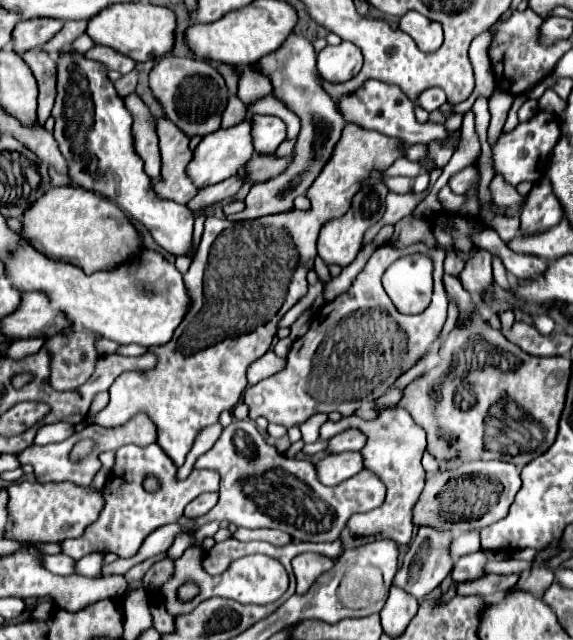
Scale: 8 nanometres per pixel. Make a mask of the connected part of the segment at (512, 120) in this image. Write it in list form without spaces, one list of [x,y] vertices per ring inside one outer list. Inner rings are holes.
[[[522,95],[520,98],[515,98],[514,102],[509,110],[507,120],[505,122],[505,125],[503,127],[504,132],[509,132],[513,130],[517,124],[519,123],[517,112],[520,108],[520,106],[528,99],[527,95]]]

